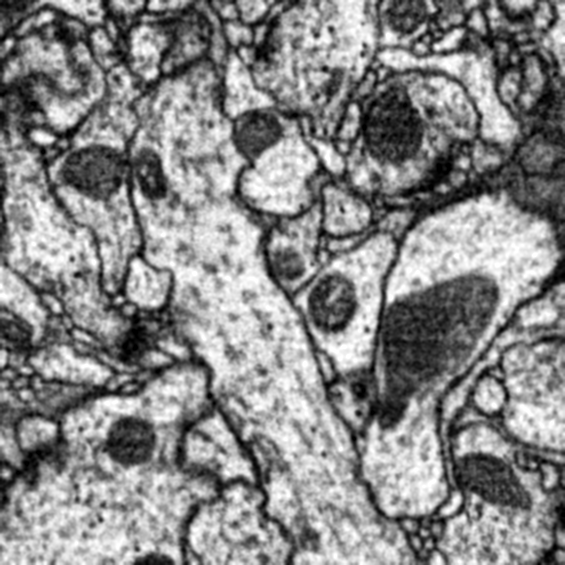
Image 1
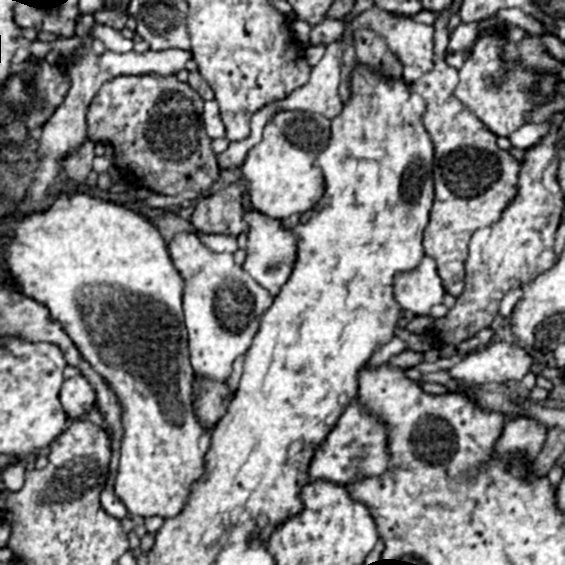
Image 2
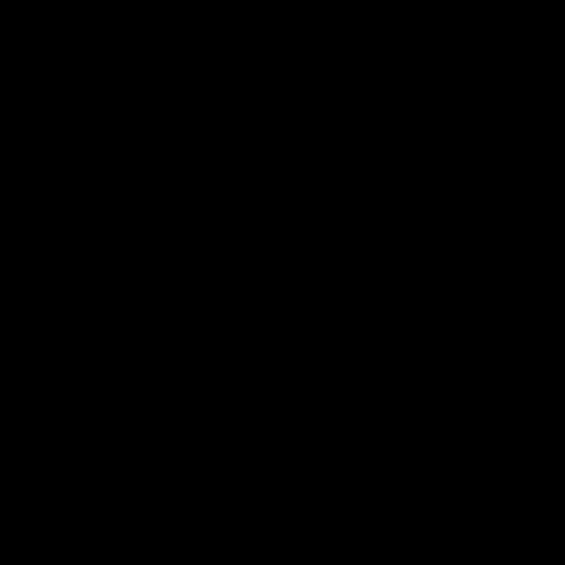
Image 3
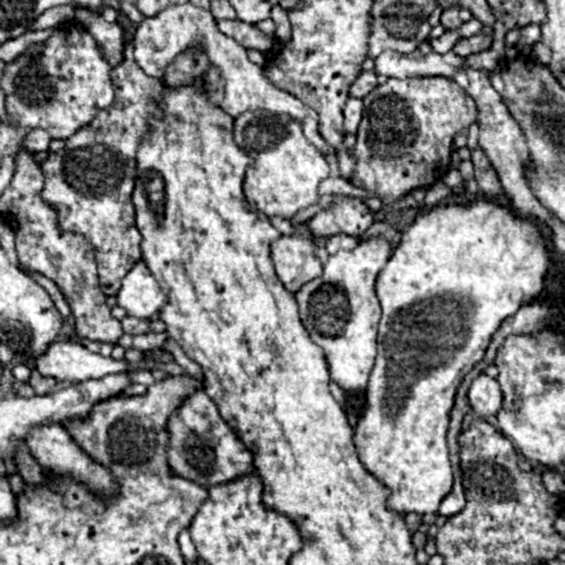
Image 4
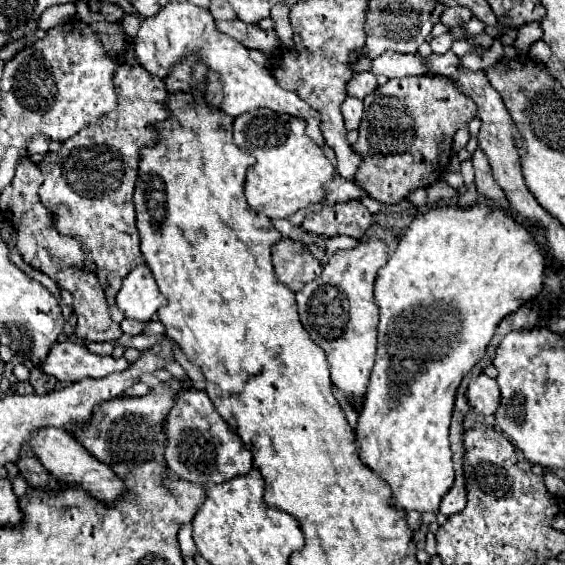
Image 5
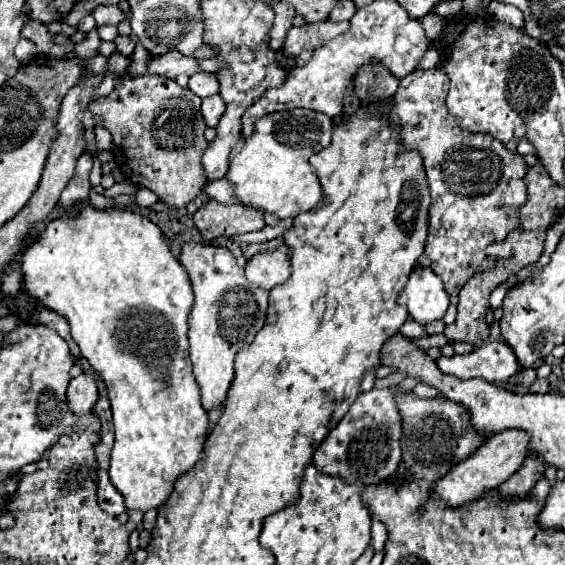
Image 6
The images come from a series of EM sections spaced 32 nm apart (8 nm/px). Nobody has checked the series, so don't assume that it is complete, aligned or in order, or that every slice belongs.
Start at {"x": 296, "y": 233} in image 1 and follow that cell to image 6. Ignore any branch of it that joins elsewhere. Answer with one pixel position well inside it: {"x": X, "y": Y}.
{"x": 270, "y": 269}

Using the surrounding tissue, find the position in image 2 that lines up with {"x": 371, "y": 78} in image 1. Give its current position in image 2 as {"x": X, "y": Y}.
{"x": 193, "y": 78}

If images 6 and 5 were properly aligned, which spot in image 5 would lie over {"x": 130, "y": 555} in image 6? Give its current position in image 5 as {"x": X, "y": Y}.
{"x": 434, "y": 555}

